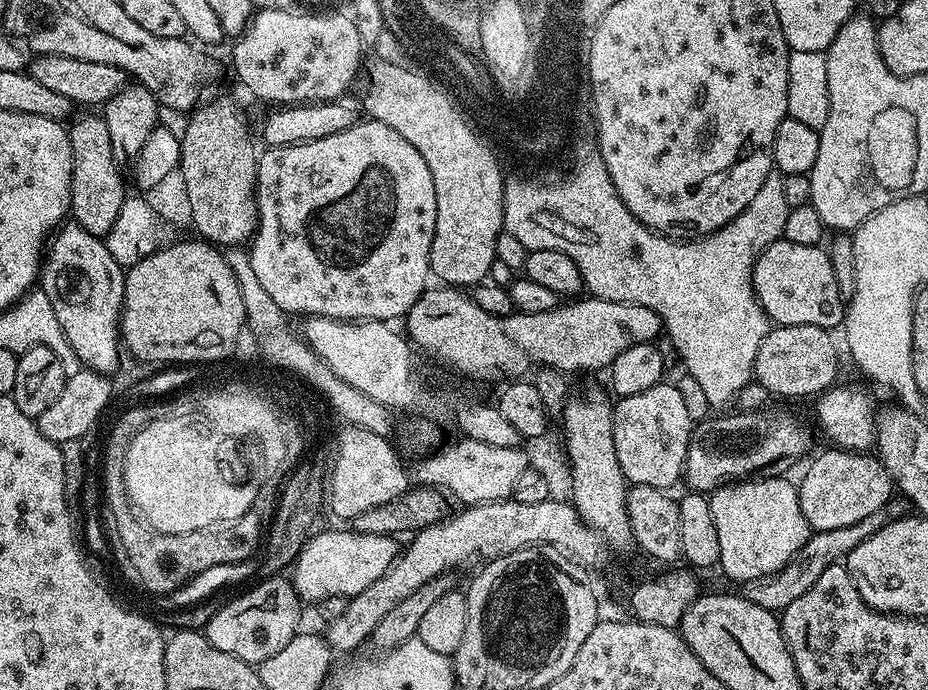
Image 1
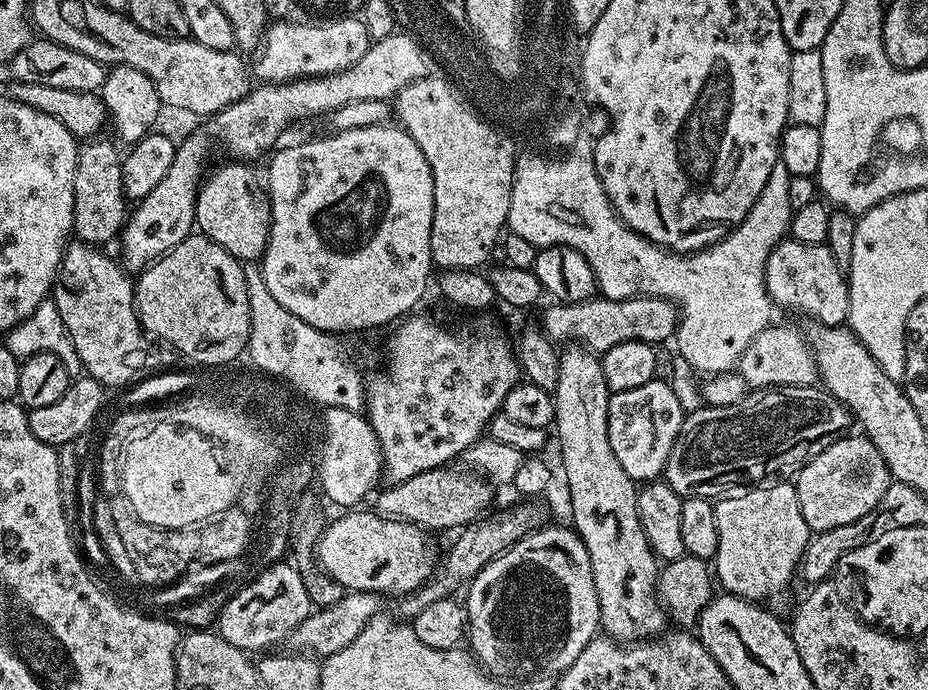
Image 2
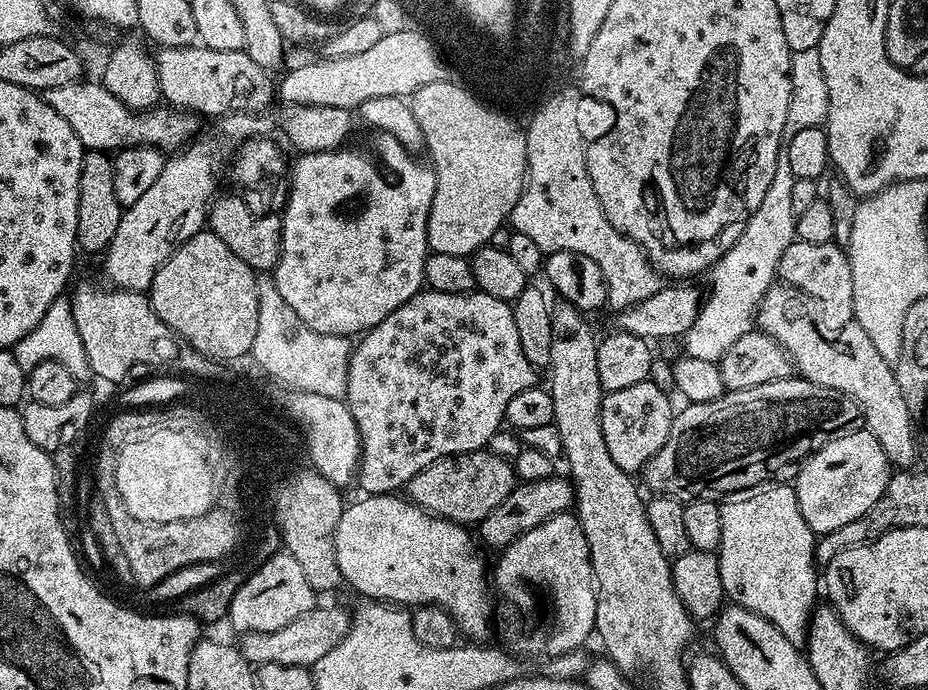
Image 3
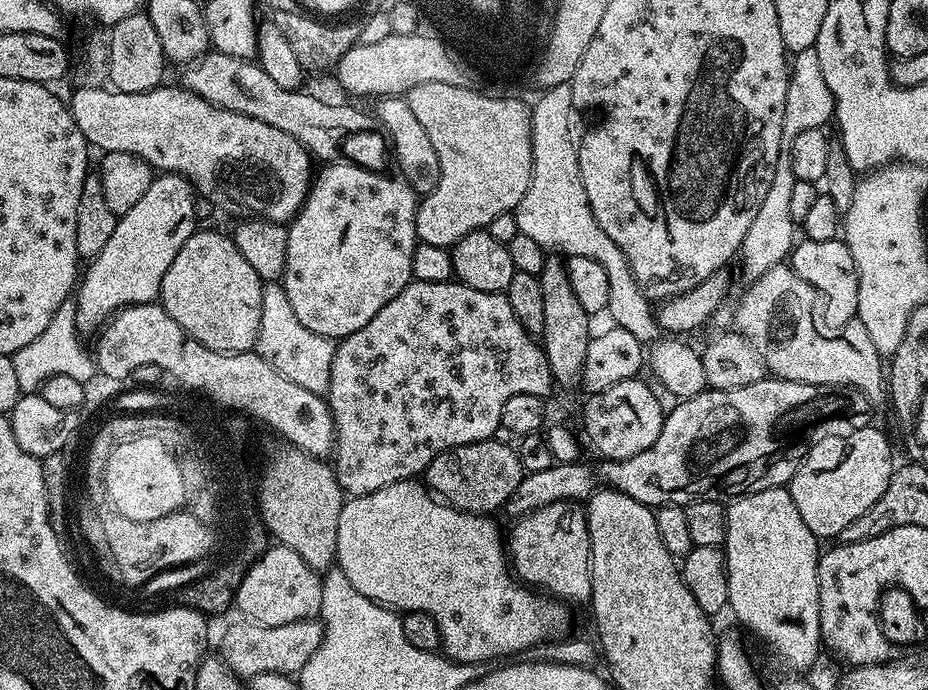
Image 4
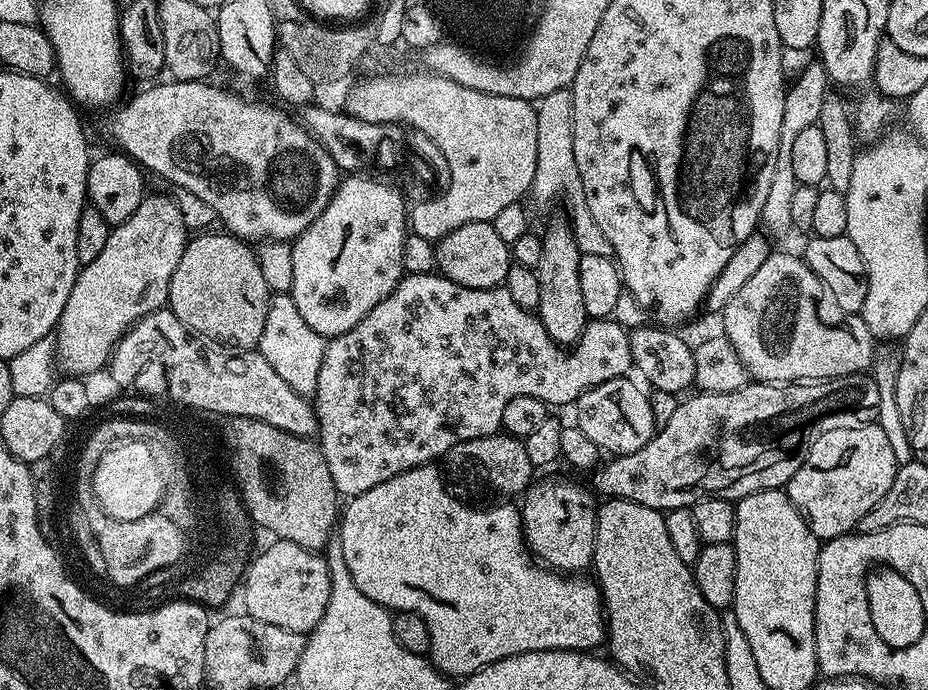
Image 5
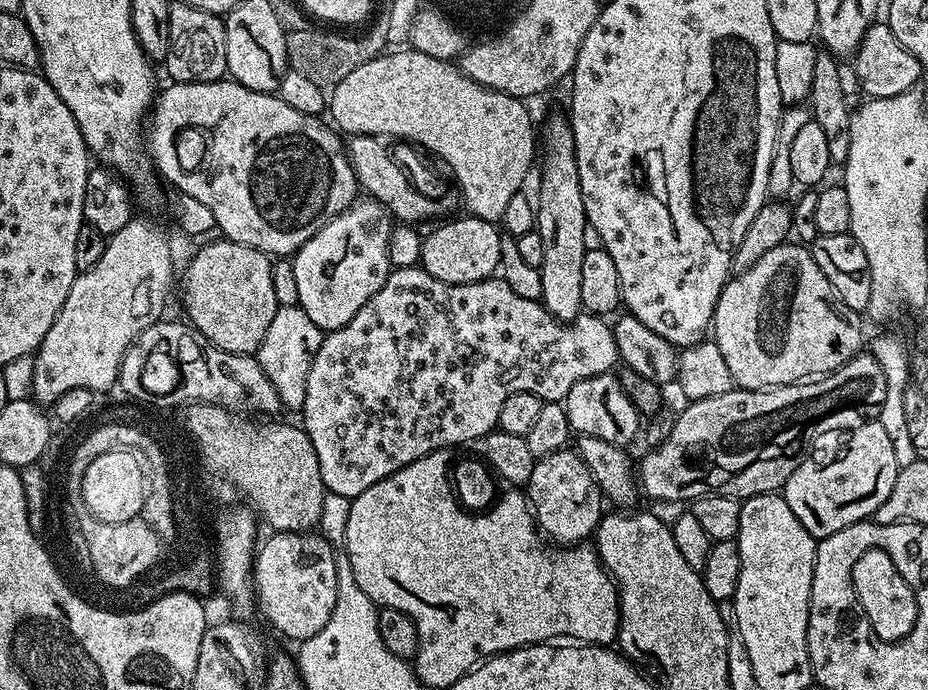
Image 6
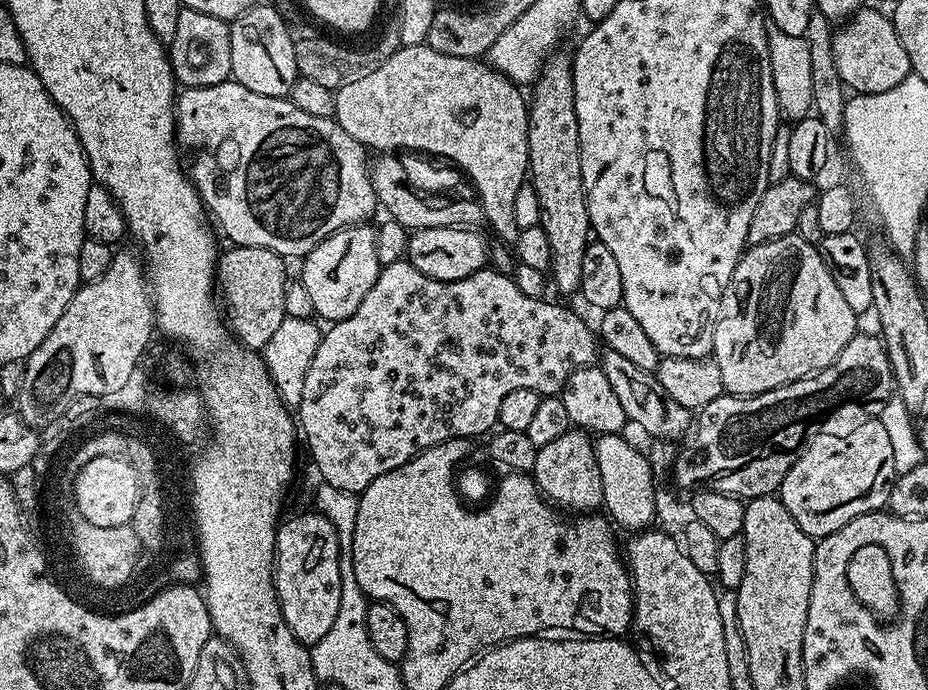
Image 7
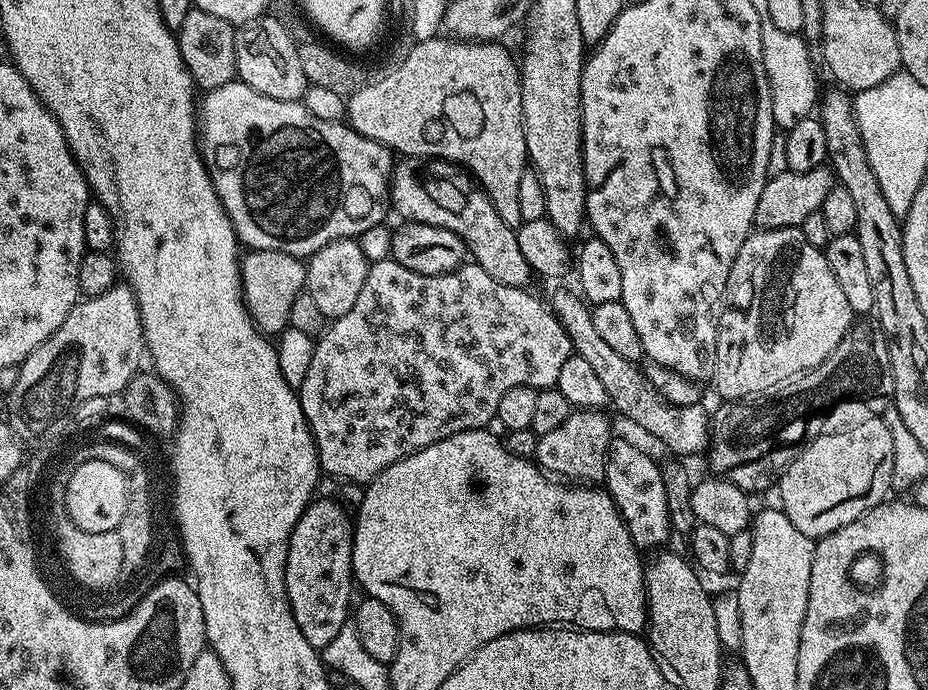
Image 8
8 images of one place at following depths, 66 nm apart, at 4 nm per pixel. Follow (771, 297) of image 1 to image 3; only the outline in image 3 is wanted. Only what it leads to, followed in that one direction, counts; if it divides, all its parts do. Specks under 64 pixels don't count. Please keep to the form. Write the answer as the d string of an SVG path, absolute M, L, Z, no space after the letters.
M793 240L782 254L778 276L783 283L797 288L815 300L822 313L824 324L830 330L842 330L842 326L854 320L854 274L850 270L848 253L838 244L818 246L814 242Z

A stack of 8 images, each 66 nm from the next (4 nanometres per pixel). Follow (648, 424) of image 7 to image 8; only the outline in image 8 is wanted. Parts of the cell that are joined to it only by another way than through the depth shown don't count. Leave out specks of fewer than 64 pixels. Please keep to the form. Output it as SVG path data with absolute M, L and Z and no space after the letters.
M575 291L556 292L550 299L552 313L566 330L575 355L586 358L586 362L594 370L594 375L602 381L606 389L608 403L617 408L632 424L637 424L644 432L649 432L664 448L669 448L676 458L692 456L695 452L703 453L710 443L710 412L704 409L700 402L695 404L671 404L662 398L650 386L644 376L643 367L639 363L622 358L615 350L610 350L609 344L601 339L594 326L593 309Z

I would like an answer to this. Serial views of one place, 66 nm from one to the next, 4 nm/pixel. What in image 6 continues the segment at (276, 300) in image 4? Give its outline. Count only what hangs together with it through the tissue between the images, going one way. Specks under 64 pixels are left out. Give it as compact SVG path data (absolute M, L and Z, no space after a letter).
M299 304L277 307L274 322L270 322L266 338L262 338L260 349L254 355L266 378L270 378L270 384L278 390L281 405L285 409L303 409L306 402L306 378L310 378L310 366L324 338L325 333L318 326L314 326L314 322L310 322L306 310L302 310Z

